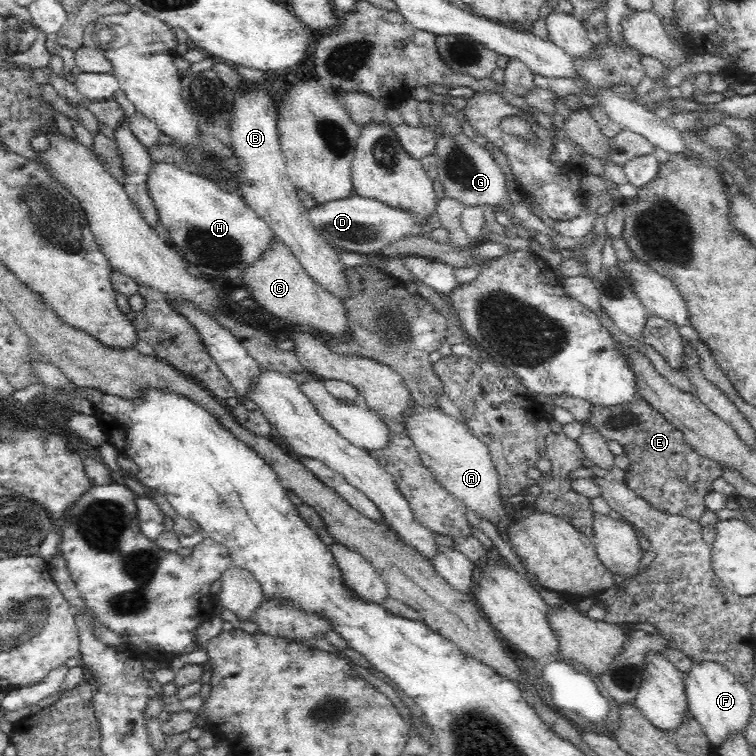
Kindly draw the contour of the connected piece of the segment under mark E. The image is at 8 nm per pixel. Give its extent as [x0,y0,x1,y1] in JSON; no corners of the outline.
[587,398,722,521]

